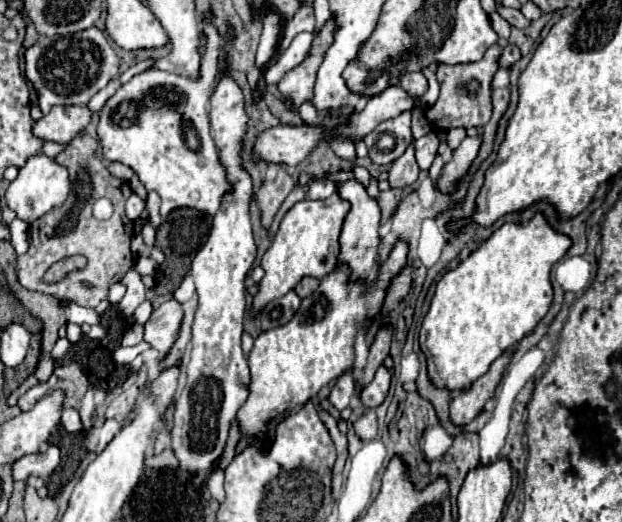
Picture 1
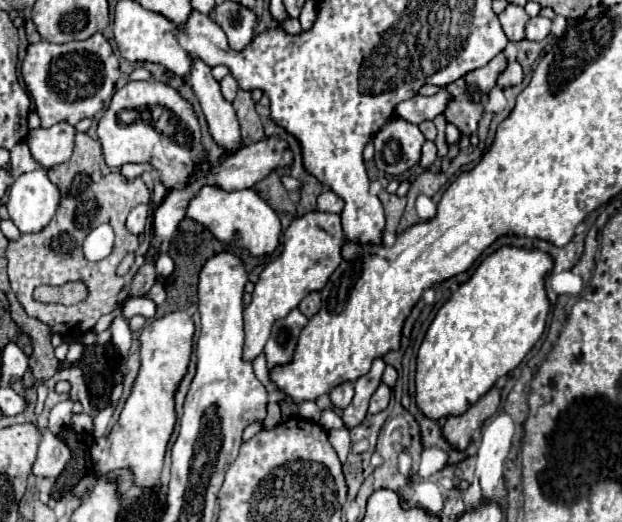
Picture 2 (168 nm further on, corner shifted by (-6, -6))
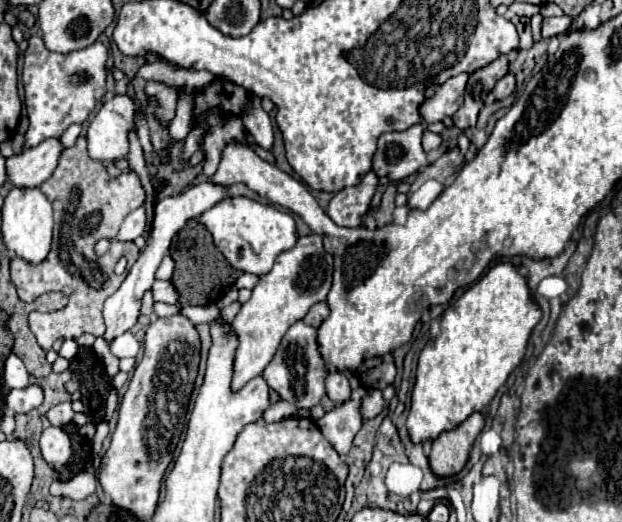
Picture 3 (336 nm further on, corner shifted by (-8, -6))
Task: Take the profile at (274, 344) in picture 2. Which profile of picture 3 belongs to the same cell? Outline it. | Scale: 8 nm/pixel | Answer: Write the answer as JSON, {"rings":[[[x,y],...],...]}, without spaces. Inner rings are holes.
{"rings":[[[304,321],[294,323],[288,333],[284,335],[274,359],[270,365],[264,369],[264,379],[268,385],[288,403],[296,405],[298,409],[310,409],[320,403],[322,395],[326,393],[324,389],[324,377],[326,377],[326,365],[324,359],[318,351],[318,337],[316,329],[306,325]]]}

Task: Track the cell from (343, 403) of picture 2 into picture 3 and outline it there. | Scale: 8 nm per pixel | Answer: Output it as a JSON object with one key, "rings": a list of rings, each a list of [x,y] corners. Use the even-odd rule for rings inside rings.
{"rings":[[[330,371],[326,375],[326,393],[334,403],[344,403],[350,399],[350,383],[346,379],[344,373],[338,371]]]}

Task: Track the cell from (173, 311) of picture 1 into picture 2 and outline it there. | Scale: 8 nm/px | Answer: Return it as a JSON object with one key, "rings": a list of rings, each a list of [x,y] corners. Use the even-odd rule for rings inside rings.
{"rings":[[[172,311],[160,319],[154,319],[140,333],[140,373],[130,397],[124,403],[120,419],[108,435],[108,469],[114,471],[130,467],[134,471],[134,481],[140,487],[152,487],[160,477],[164,451],[176,423],[174,391],[186,373],[192,353],[192,337],[194,323],[186,311]]]}

